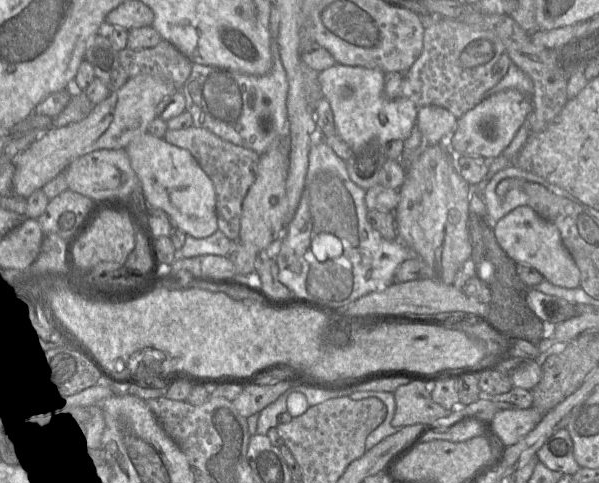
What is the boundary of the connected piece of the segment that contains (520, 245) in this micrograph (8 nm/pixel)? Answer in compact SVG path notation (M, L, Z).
M529 205L518 206L502 217L493 229L499 246L515 263L537 269L546 280L564 288L580 286L580 270L563 245L558 228L540 217Z

